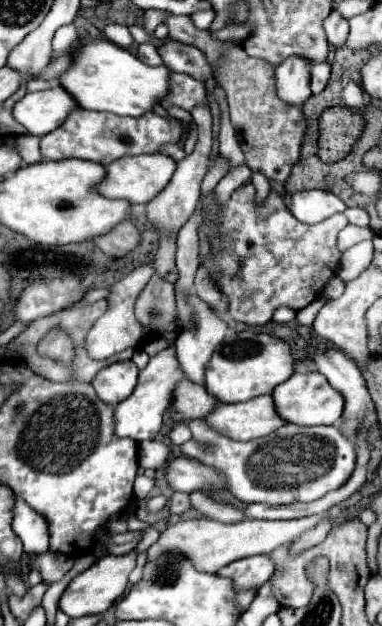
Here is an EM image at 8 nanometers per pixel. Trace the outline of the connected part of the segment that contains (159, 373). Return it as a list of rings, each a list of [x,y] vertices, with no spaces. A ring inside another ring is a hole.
[[[166,348],[160,354],[156,354],[154,358],[150,358],[148,366],[138,372],[138,382],[136,382],[132,396],[128,396],[124,402],[114,406],[114,434],[118,438],[132,438],[136,442],[154,440],[156,434],[160,432],[162,416],[172,402],[174,386],[182,378],[184,378],[184,374],[178,366],[174,348]]]

